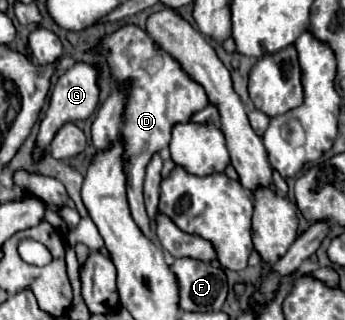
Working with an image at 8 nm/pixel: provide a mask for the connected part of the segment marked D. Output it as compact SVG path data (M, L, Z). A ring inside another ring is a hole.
M135 25L121 27L117 33L109 35L101 47L109 57L109 63L113 67L113 77L117 81L131 77L131 81L133 81L131 99L129 99L127 111L125 111L125 123L121 127L121 133L125 137L125 159L127 159L127 163L125 163L127 199L129 199L129 209L131 209L131 215L133 215L133 221L137 223L137 227L143 231L143 235L147 235L149 239L155 239L149 219L147 219L145 203L143 203L145 167L153 153L157 153L169 145L173 125L177 121L179 123L189 121L191 115L195 115L197 111L201 111L203 107L209 105L209 99L207 99L207 93L203 91L203 85L195 83L183 71L179 61L173 59L171 55L167 55L165 51L159 51L161 63L157 67L153 41L149 39L149 35L143 29L139 29Z

